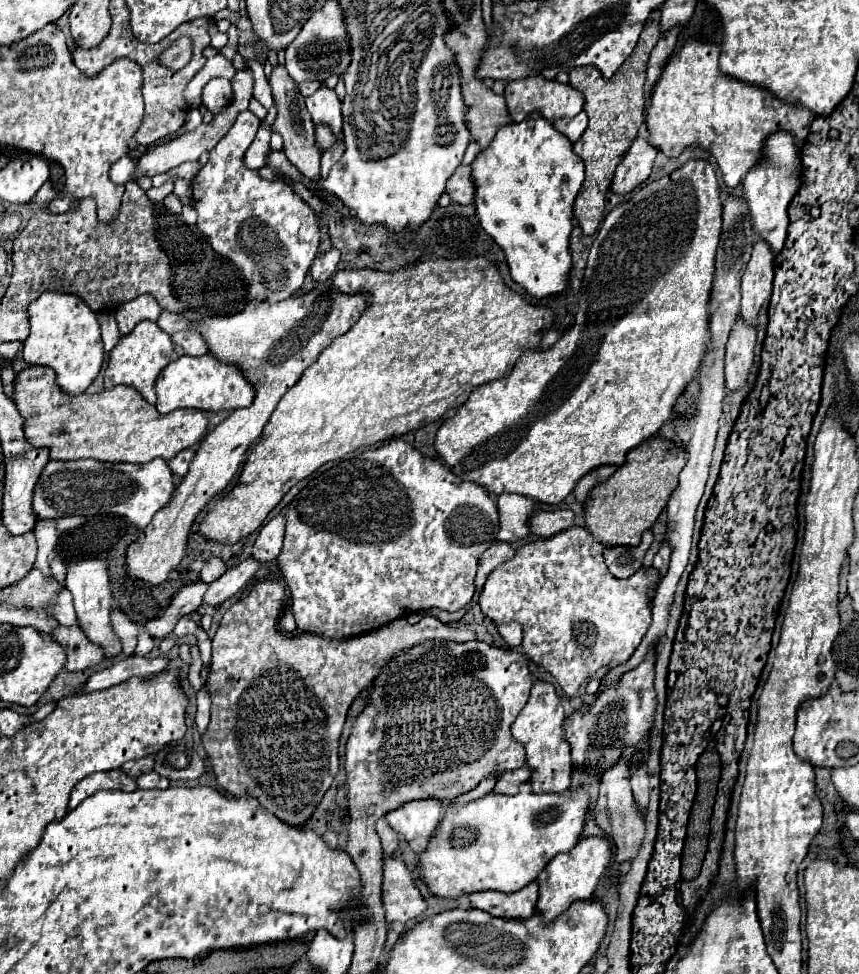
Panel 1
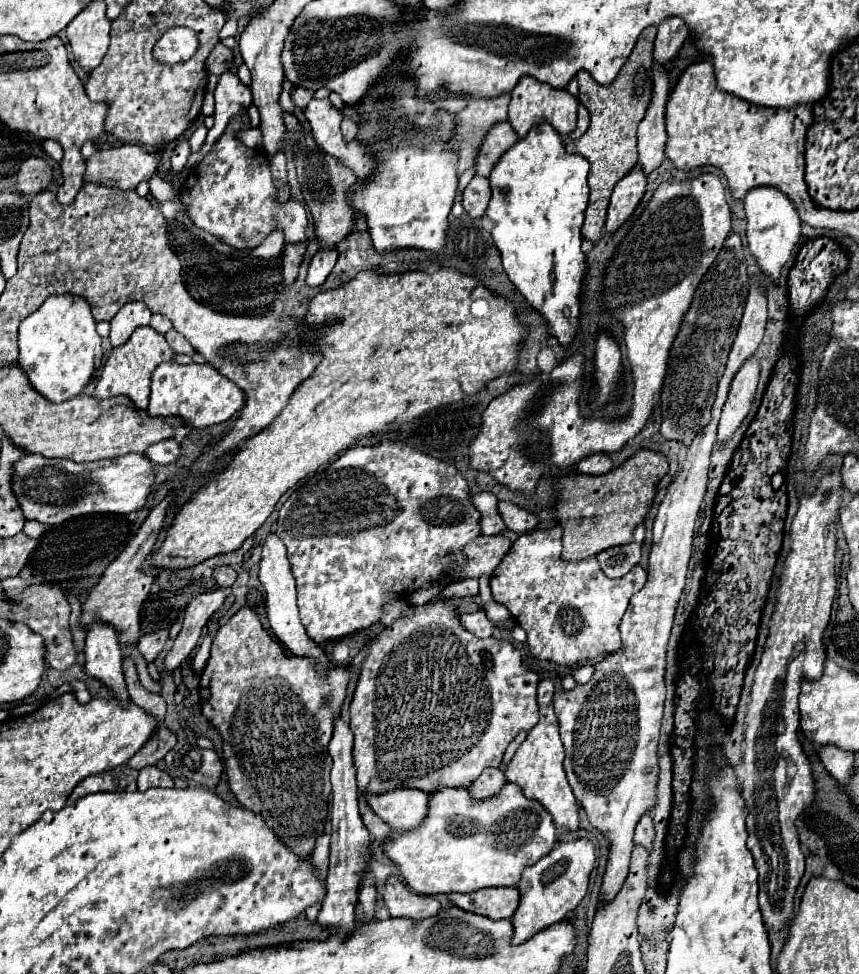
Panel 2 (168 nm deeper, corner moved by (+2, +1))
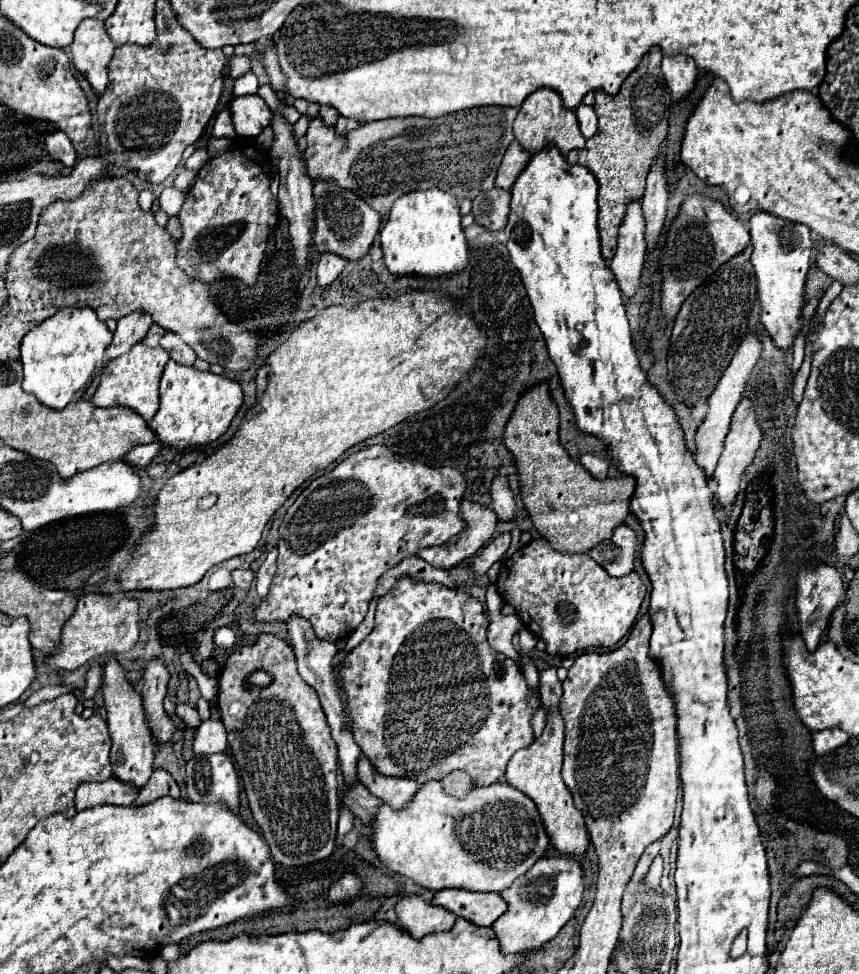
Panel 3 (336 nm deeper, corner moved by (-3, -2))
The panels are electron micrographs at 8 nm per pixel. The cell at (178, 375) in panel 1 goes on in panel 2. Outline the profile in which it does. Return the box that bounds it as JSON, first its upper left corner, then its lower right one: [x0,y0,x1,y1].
[150,359,244,429]

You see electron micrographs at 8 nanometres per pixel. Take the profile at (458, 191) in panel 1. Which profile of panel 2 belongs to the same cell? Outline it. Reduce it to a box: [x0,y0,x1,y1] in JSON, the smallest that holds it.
[462,175,490,219]

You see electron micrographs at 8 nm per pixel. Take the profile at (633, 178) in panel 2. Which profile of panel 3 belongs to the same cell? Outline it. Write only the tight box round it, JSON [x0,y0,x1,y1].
[609,200,647,298]

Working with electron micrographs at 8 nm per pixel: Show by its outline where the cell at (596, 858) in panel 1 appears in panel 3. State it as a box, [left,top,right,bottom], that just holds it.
[493,856,585,954]

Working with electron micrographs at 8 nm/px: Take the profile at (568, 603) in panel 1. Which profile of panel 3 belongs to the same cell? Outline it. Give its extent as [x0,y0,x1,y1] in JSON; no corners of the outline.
[497,538,645,656]

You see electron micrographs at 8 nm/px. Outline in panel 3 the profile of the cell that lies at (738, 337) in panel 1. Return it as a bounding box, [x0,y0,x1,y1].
[713,398,761,516]

